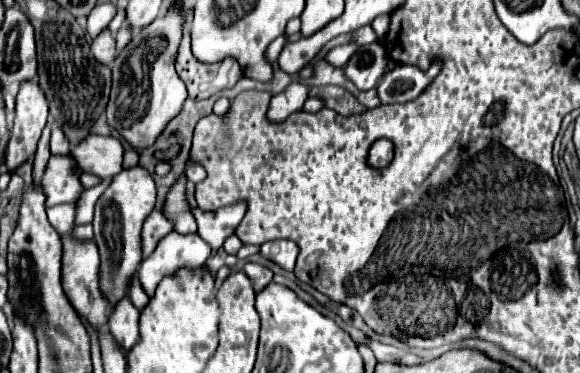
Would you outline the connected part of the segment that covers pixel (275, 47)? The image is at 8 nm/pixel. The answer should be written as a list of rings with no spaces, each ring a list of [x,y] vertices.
[[[283,35],[277,37],[267,48],[265,57],[271,63],[275,62],[285,46],[285,38]]]

